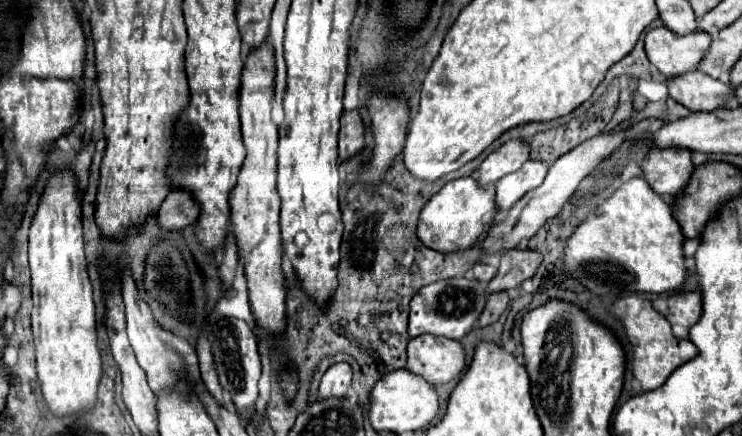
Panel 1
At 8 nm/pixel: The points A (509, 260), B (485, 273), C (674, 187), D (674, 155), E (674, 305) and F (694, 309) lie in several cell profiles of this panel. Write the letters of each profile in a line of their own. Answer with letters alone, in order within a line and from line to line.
A
B
C D
E F

